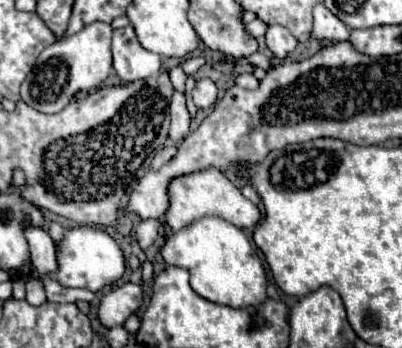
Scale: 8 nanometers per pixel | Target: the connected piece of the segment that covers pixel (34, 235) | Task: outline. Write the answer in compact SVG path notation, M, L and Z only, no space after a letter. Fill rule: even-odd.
M26 227L26 239L30 245L30 255L32 255L32 265L40 275L52 275L58 271L58 261L54 255L54 241L50 235L38 227Z

